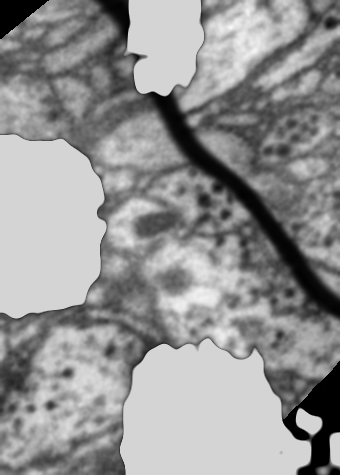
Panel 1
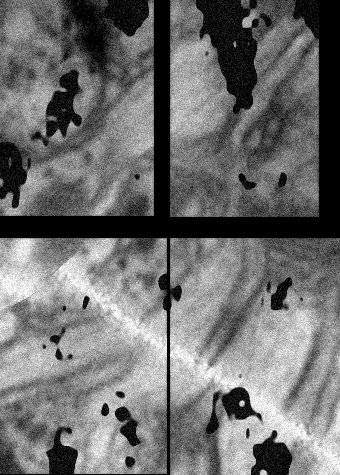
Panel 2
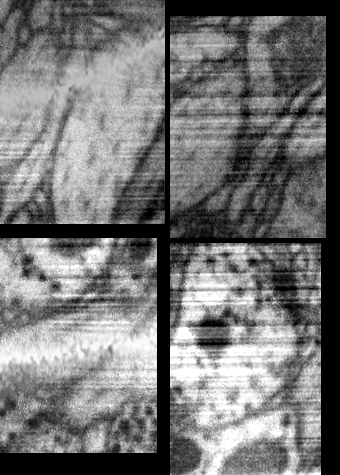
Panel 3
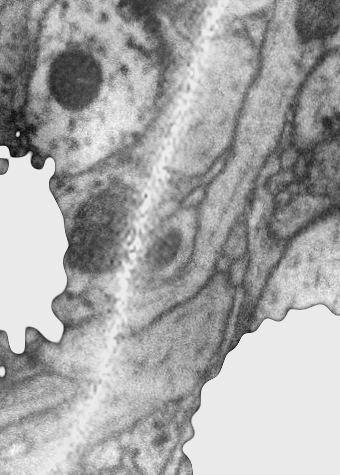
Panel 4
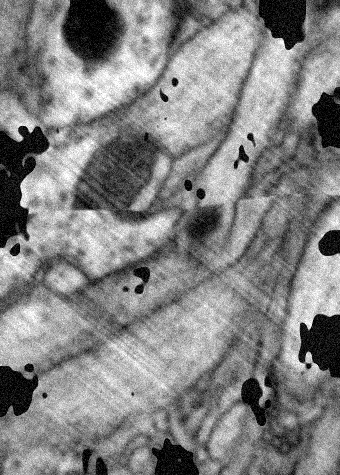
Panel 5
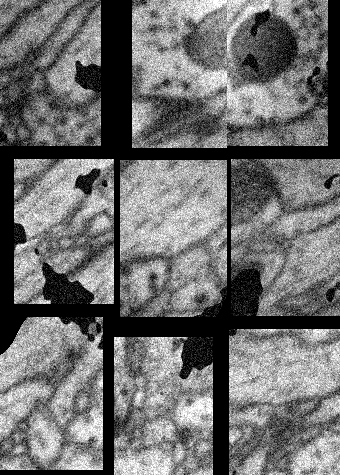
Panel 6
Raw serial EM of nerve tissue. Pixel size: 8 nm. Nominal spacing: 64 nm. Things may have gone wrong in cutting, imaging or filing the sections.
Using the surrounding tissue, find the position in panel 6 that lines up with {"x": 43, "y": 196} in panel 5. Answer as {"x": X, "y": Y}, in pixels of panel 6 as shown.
{"x": 168, "y": 14}

